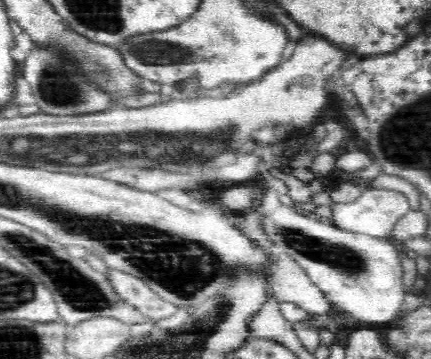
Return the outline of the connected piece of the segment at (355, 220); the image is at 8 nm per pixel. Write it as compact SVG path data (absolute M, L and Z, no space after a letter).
M373 187L364 189L358 200L348 204L333 203L331 209L332 214L329 218L332 219L332 224L335 222L338 228L388 240L392 239L394 224L411 210L410 205L408 205L408 198L404 194Z

